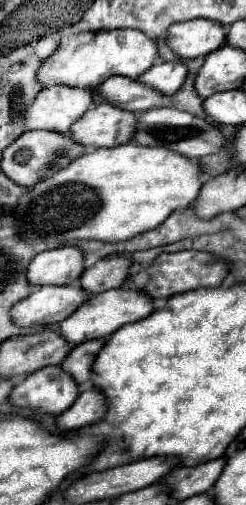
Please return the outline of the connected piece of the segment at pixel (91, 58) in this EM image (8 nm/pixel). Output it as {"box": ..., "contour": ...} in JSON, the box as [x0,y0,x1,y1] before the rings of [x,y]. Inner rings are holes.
{"box":[39,29,159,87],"contour":[[[113,29],[113,31],[97,31],[97,33],[79,33],[69,37],[39,69],[39,81],[43,87],[53,83],[63,83],[71,87],[97,87],[105,79],[113,75],[125,75],[131,79],[139,79],[143,71],[155,65],[159,57],[159,45],[155,39],[147,37],[137,29]]]}

